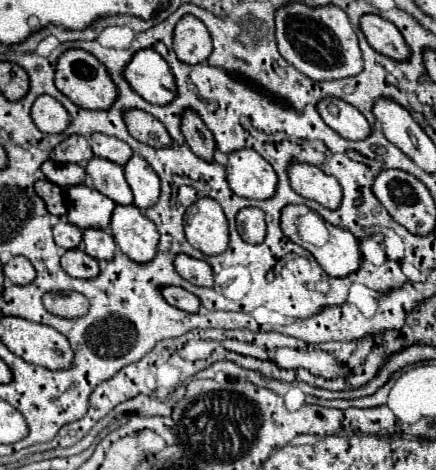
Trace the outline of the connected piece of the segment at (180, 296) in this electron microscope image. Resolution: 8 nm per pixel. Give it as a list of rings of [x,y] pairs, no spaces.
[[[162,286],[160,288],[160,294],[164,296],[164,300],[180,310],[186,310],[186,312],[198,312],[200,308],[200,300],[190,294],[188,290],[184,288],[178,288],[178,286]]]

